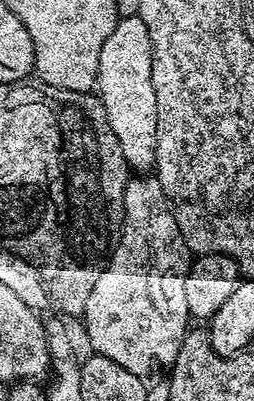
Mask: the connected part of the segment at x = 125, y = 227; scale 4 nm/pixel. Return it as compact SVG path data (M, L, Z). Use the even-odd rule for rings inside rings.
M134 177L127 181L122 192L120 203L122 231L119 234L117 231L116 241L113 243L104 265L94 277L92 290L88 292L84 325L93 353L120 364L120 368L128 368L128 372L146 376L153 366L166 368L173 363L182 343L182 336L188 329L190 313L184 301L184 280L188 262L187 259L182 259L182 254L184 255L182 237L178 235L174 212L171 210L169 202L166 201L157 177Z

